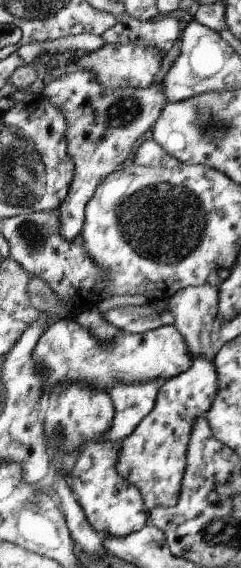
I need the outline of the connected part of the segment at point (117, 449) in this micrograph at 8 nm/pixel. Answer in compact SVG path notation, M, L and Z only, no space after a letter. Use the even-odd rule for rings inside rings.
M104 440L82 444L77 466L69 478L71 488L84 510L86 520L99 534L124 537L144 528L148 524L149 511L145 508L141 489L130 484L117 469L121 458L122 444L118 440Z

